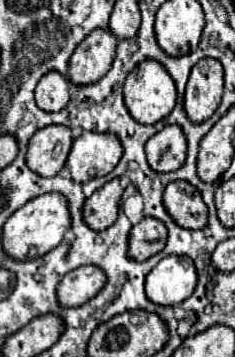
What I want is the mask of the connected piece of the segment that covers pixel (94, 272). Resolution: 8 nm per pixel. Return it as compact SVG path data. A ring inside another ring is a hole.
M80 266L62 278L58 286L58 300L62 306L82 306L92 300L104 284L106 274L102 274L98 266Z

